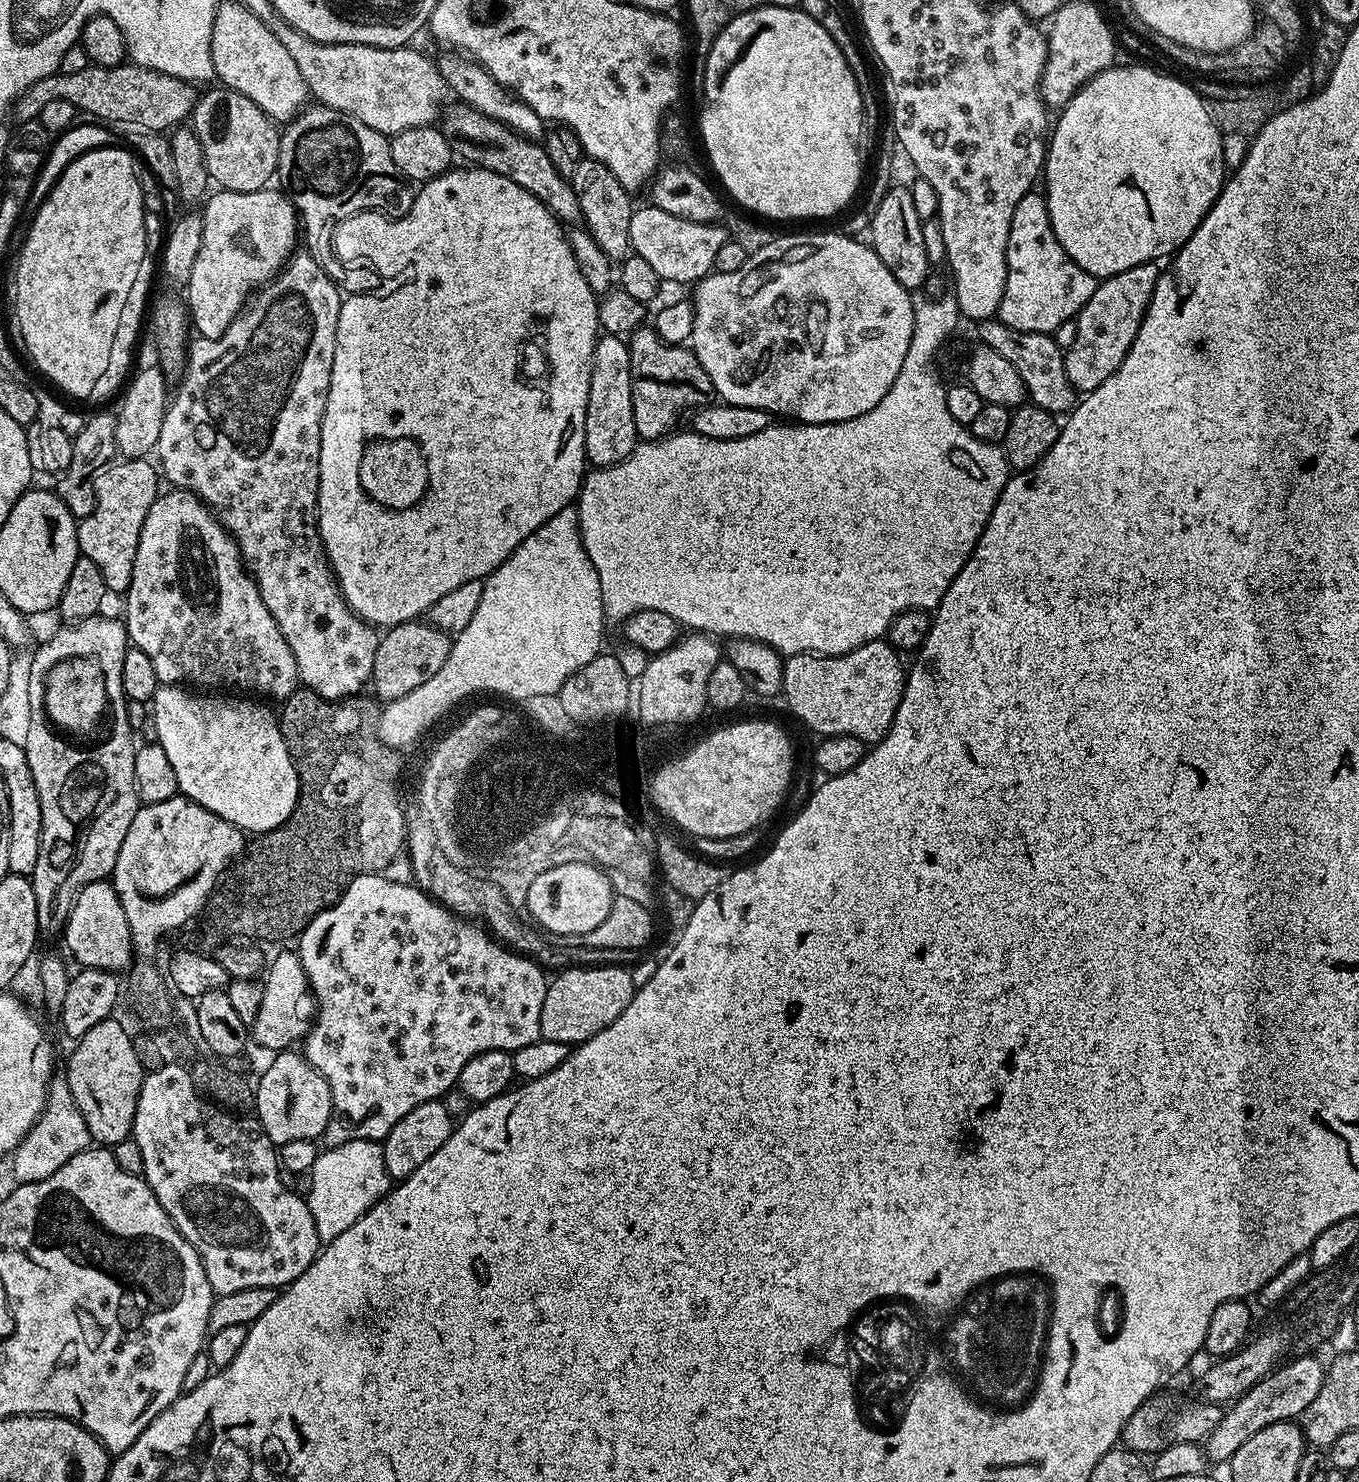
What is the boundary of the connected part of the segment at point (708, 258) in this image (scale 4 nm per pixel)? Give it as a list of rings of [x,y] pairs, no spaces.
[[[651,206],[637,207],[630,218],[631,251],[645,260],[660,275],[661,281],[692,286],[715,269],[718,249],[730,239],[730,232],[722,225],[690,222]]]

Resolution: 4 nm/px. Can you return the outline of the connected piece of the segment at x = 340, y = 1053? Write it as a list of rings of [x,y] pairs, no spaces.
[[[383,874],[354,877],[339,900],[325,912],[319,912],[315,920],[305,926],[298,937],[298,947],[304,952],[300,958],[301,964],[318,1005],[315,1021],[302,1040],[302,1054],[308,1059],[308,1064],[314,1066],[314,1070],[318,1070],[322,1078],[326,1078],[330,1086],[333,1110],[327,1135],[332,1136],[332,1144],[345,1144],[351,1140],[383,1141],[393,1126],[406,1118],[410,1110],[414,1110],[414,1106],[439,1100],[452,1092],[457,1087],[456,1079],[458,1074],[462,1074],[462,1066],[466,1066],[470,1058],[483,1052],[517,1052],[522,1046],[530,1046],[530,1042],[541,1039],[542,1002],[546,998],[549,981],[545,969],[535,960],[513,952],[489,935],[479,923],[469,922],[451,908],[445,908],[427,892],[417,888],[415,883],[390,882]]]

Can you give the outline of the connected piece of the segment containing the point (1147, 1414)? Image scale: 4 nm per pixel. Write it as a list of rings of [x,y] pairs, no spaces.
[[[1163,1395],[1153,1396],[1142,1406],[1138,1406],[1138,1410],[1134,1410],[1130,1422],[1126,1422],[1124,1427],[1123,1447],[1131,1448],[1132,1451],[1141,1454],[1155,1454],[1167,1444],[1203,1441],[1216,1429],[1218,1422],[1222,1422],[1225,1409],[1219,1403],[1201,1402],[1196,1399],[1197,1401],[1184,1400],[1178,1405],[1170,1397]]]

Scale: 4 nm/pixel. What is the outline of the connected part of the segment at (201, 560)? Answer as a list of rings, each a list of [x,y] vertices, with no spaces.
[[[179,490],[166,492],[157,495],[154,506],[150,506],[150,514],[146,514],[146,522],[142,526],[142,534],[138,538],[138,554],[134,558],[134,570],[126,593],[128,613],[122,616],[123,623],[128,629],[131,647],[142,650],[142,654],[146,654],[146,658],[150,658],[150,662],[154,666],[154,674],[158,674],[161,685],[193,686],[192,684],[197,684],[200,687],[197,689],[200,690],[235,690],[237,693],[251,694],[256,698],[283,702],[290,693],[296,691],[300,675],[296,669],[294,654],[290,650],[290,646],[286,646],[286,638],[282,638],[282,630],[278,630],[278,622],[274,622],[270,610],[266,610],[266,602],[262,602],[262,594],[258,590],[256,581],[245,568],[244,561],[240,559],[240,547],[236,545],[231,534],[220,525],[219,520],[212,515],[212,509],[206,507],[193,492]]]

